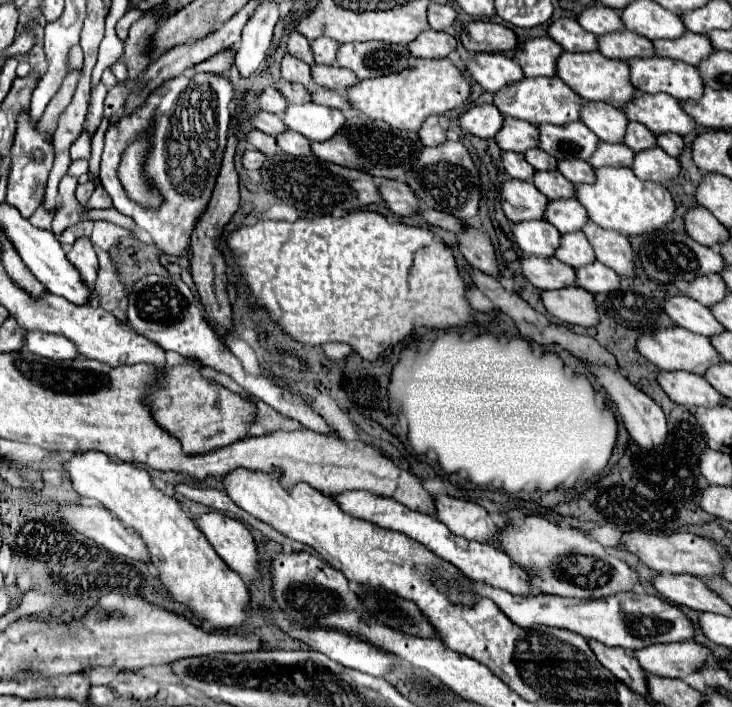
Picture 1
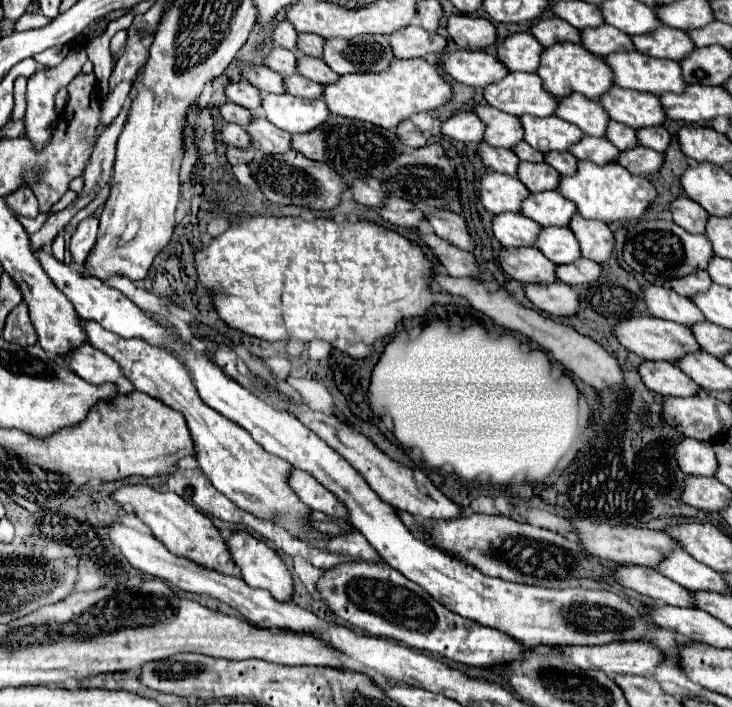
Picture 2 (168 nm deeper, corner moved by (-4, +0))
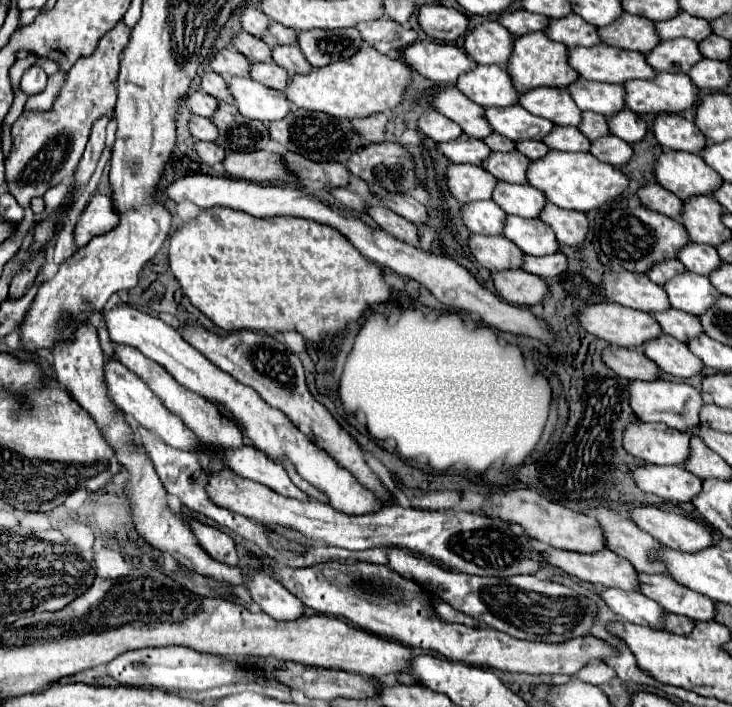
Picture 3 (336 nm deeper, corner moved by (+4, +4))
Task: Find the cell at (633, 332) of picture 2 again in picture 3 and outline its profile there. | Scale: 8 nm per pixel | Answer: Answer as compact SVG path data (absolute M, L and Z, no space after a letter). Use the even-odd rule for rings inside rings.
M613 302L589 304L579 312L579 324L583 324L589 334L609 344L635 350L639 350L645 340L661 334L661 328L651 314Z

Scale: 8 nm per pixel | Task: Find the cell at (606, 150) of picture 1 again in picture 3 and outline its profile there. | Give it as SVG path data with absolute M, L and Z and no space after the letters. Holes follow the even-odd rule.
M555 126L543 142L553 150L563 152L589 152L589 140L573 126Z

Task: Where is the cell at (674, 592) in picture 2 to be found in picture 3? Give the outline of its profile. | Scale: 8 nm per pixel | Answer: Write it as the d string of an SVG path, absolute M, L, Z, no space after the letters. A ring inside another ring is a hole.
M545 548L543 560L551 566L561 568L569 576L575 576L581 582L591 582L595 586L605 588L621 588L621 590L639 590L637 570L629 560L615 556L615 552L603 548L593 554L567 552L557 548Z

